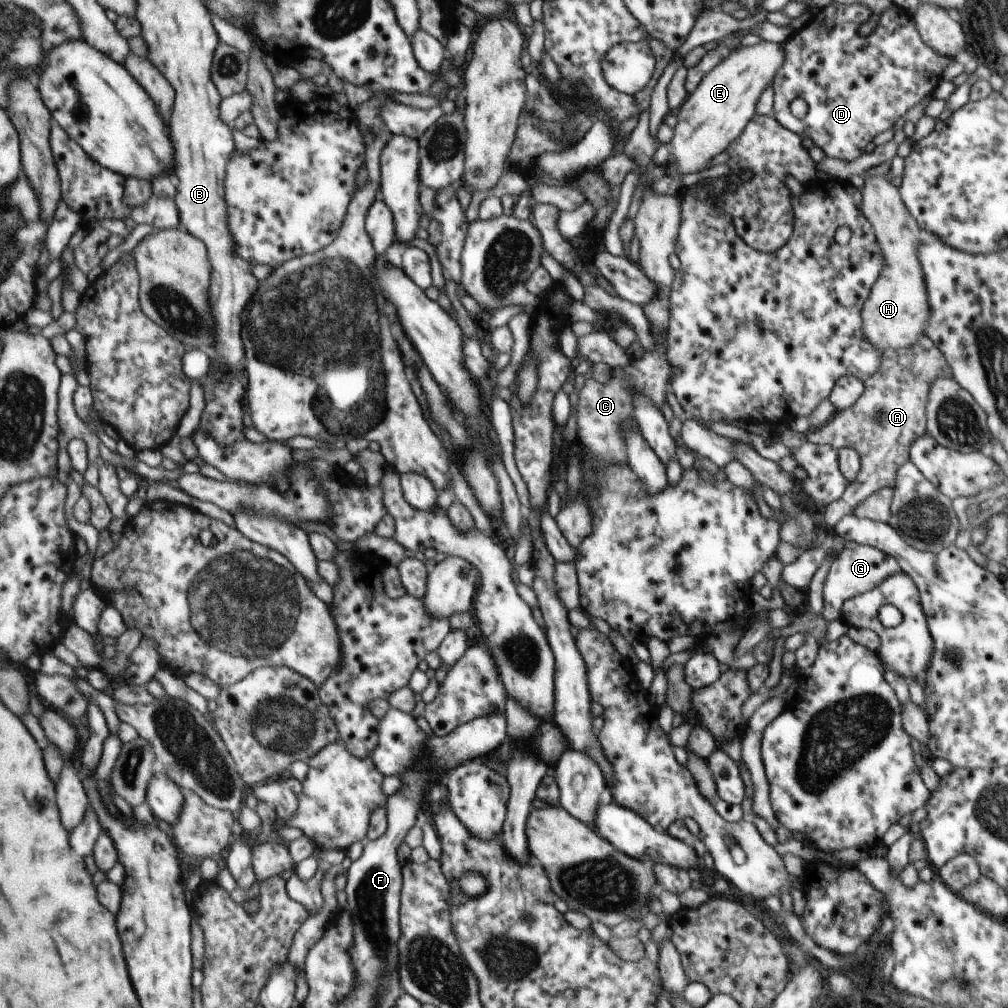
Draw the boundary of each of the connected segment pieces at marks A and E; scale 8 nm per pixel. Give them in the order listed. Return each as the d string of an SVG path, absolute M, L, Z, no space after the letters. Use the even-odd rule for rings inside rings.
M921 334L920 338L907 348L882 351L879 368L867 379L862 380L863 392L851 405L851 408L843 413L834 413L820 425L820 428L814 428L814 430L804 433L806 440L810 443L827 445L835 450L853 448L859 457L860 467L855 478L845 487L839 500L823 508L826 526L833 528L843 516L851 514L855 510L856 504L872 495L873 492L880 491L883 487L893 488L896 472L909 460L912 443L927 431L926 407L932 383L937 379L951 378L951 369L948 367L948 361L944 359L940 348L928 336Z
M761 40L751 46L737 47L703 76L695 90L688 93L681 107L673 113L676 123L672 129L673 140L669 140L671 144L667 145L669 156L671 156L671 158L668 157L668 162L677 175L700 171L706 164L709 166L709 160L715 154L727 150L729 144L743 134L749 119L756 114L756 104L759 102L760 94L772 84L776 72L783 67L783 64L783 44Z

